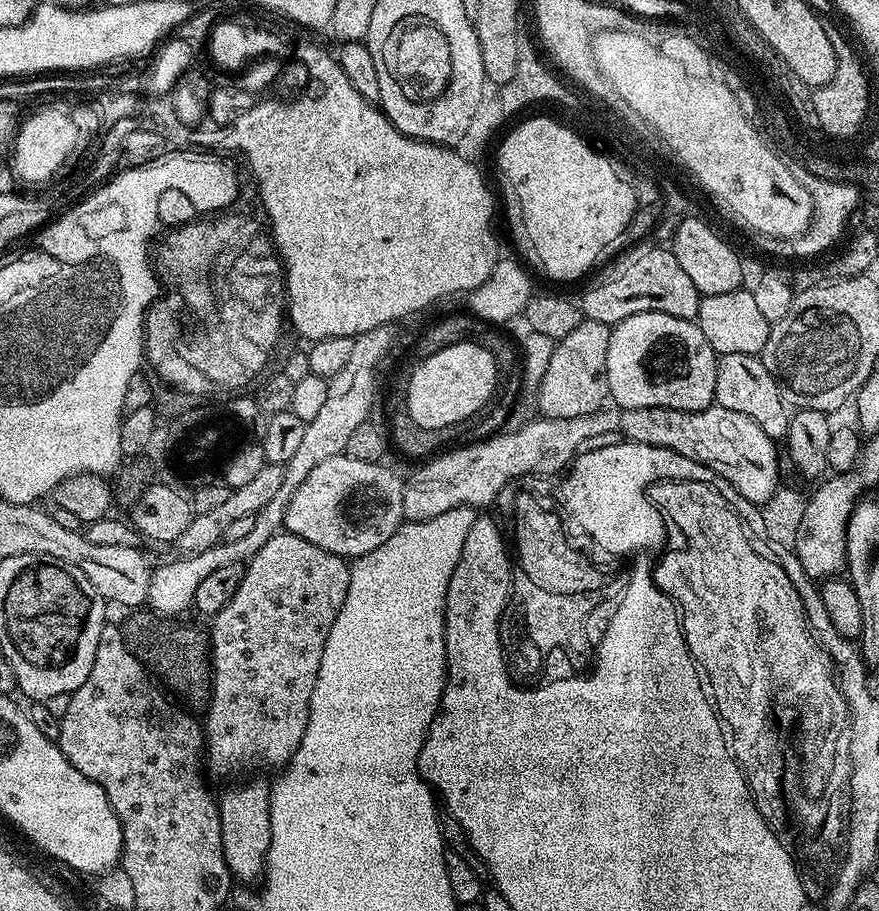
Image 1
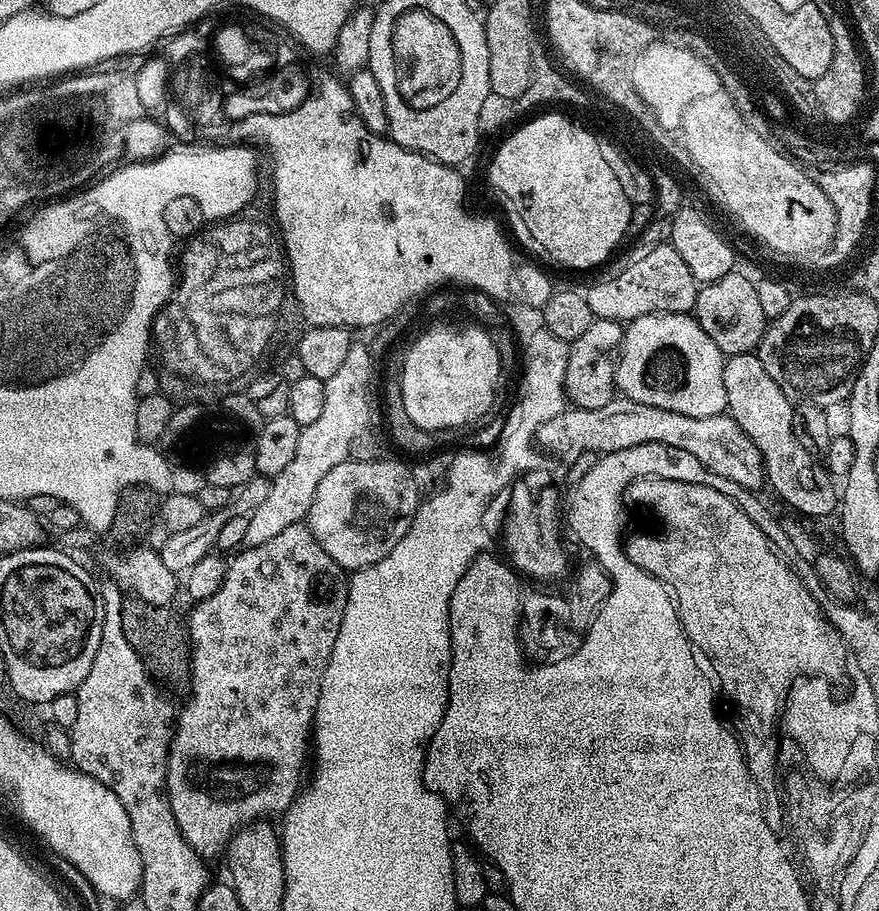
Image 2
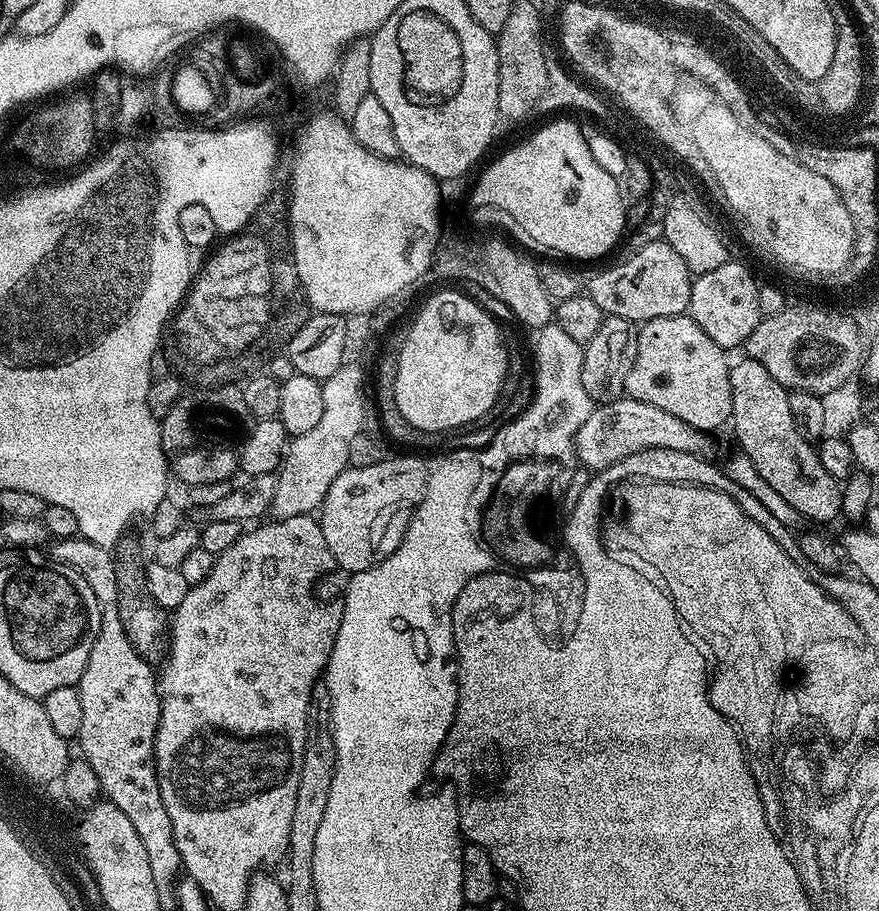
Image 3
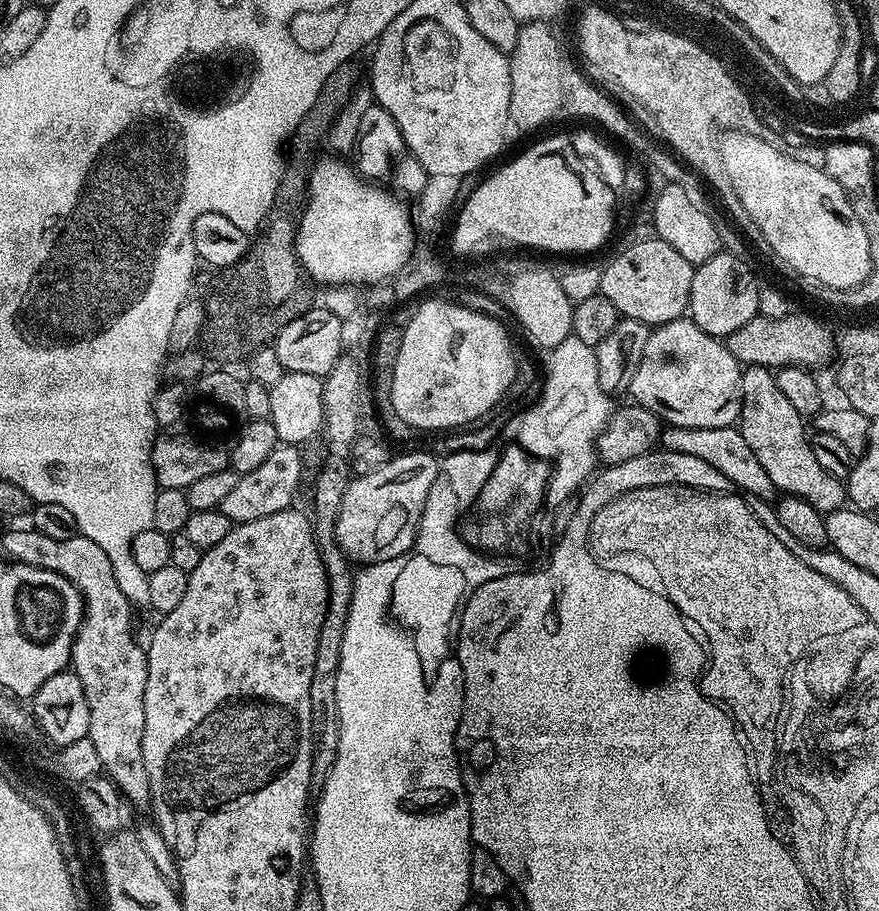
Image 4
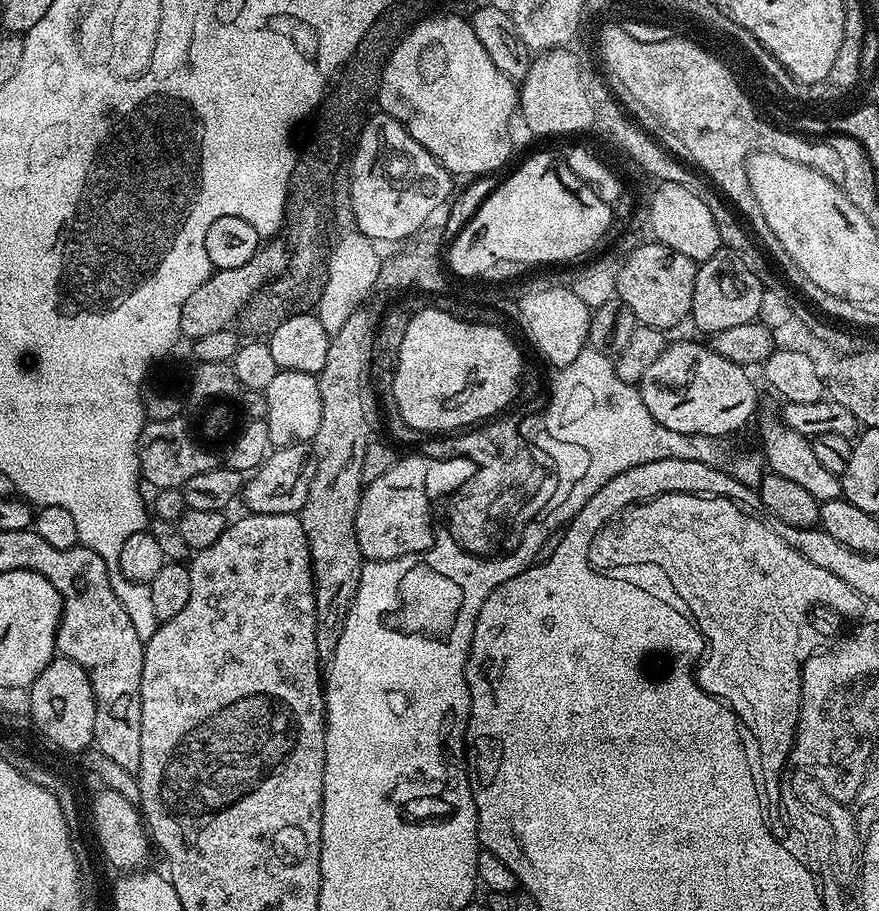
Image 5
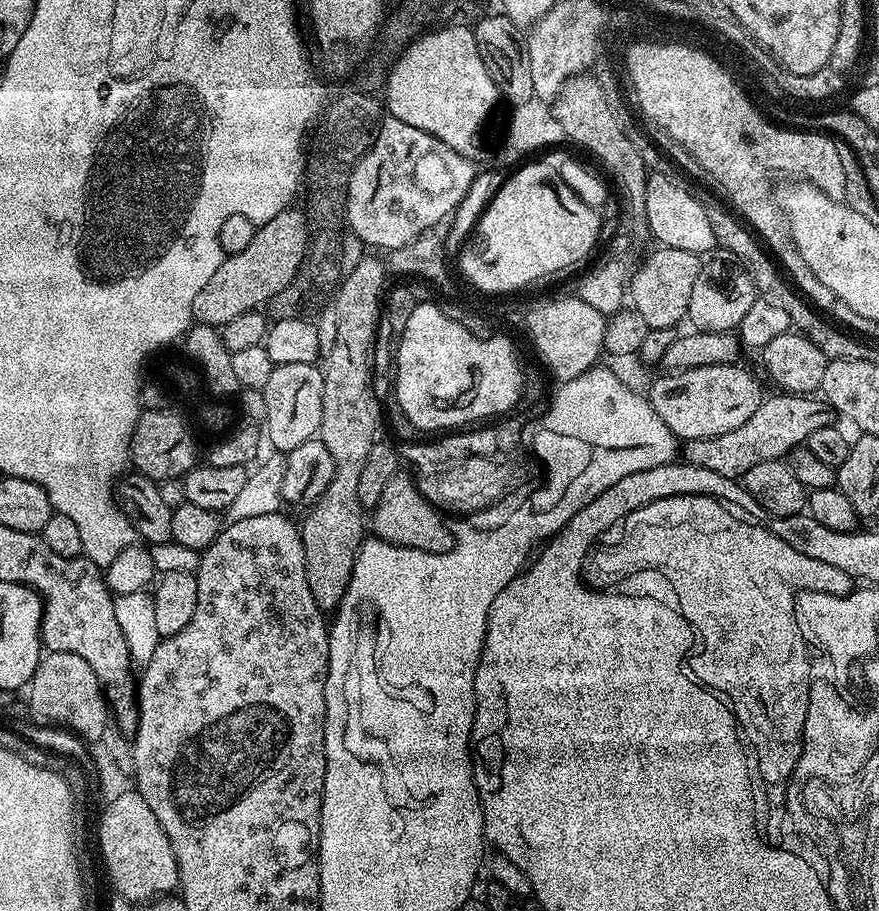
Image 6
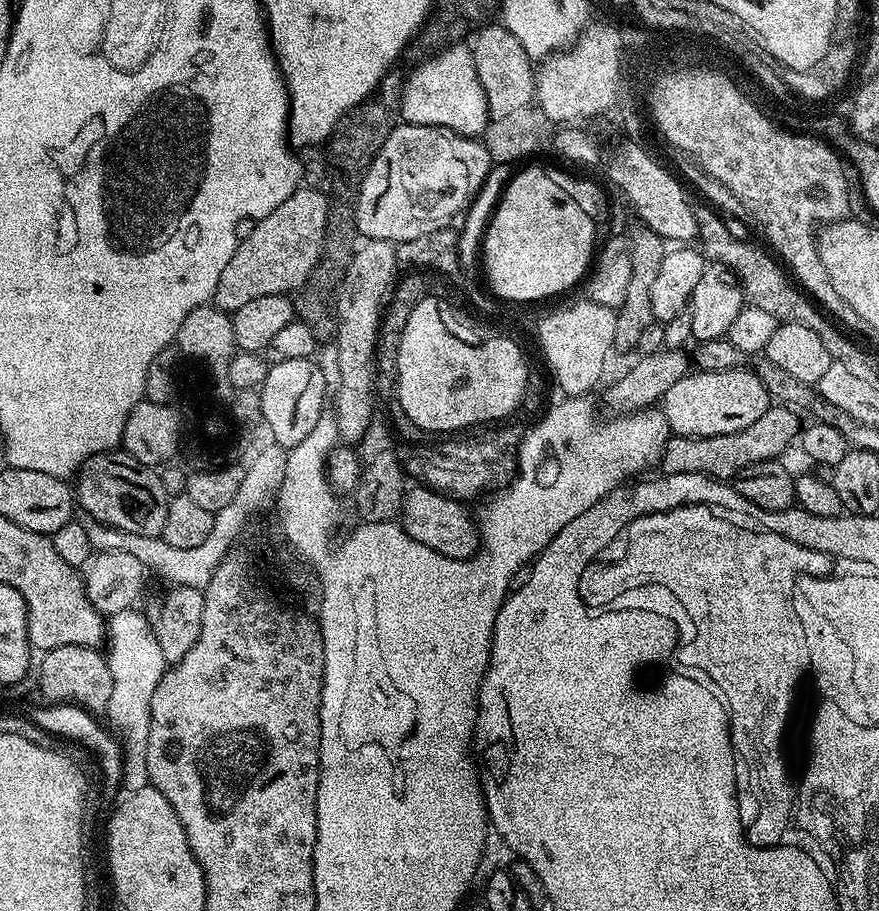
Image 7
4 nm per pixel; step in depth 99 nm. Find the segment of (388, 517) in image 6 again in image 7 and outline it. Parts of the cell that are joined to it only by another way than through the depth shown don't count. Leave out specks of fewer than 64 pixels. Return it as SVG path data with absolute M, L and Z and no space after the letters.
M427 486L409 487L404 494L402 527L414 542L422 542L424 548L434 550L451 560L468 560L480 546L480 530L471 511L461 501L443 496Z

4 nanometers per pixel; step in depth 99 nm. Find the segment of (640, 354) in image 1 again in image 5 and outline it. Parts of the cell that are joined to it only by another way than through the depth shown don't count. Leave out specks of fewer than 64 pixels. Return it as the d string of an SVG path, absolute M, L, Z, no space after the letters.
M680 340L677 344L669 343L650 365L650 370L646 370L646 374L640 379L639 389L642 402L646 402L646 410L650 410L650 414L654 414L654 418L658 422L662 422L662 426L666 426L670 430L678 430L678 434L710 434L711 436L731 437L731 432L736 432L752 415L756 412L756 388L752 385L752 380L747 376L745 365L735 364L726 358L722 358L722 354L718 354L707 343L695 344L692 340Z

